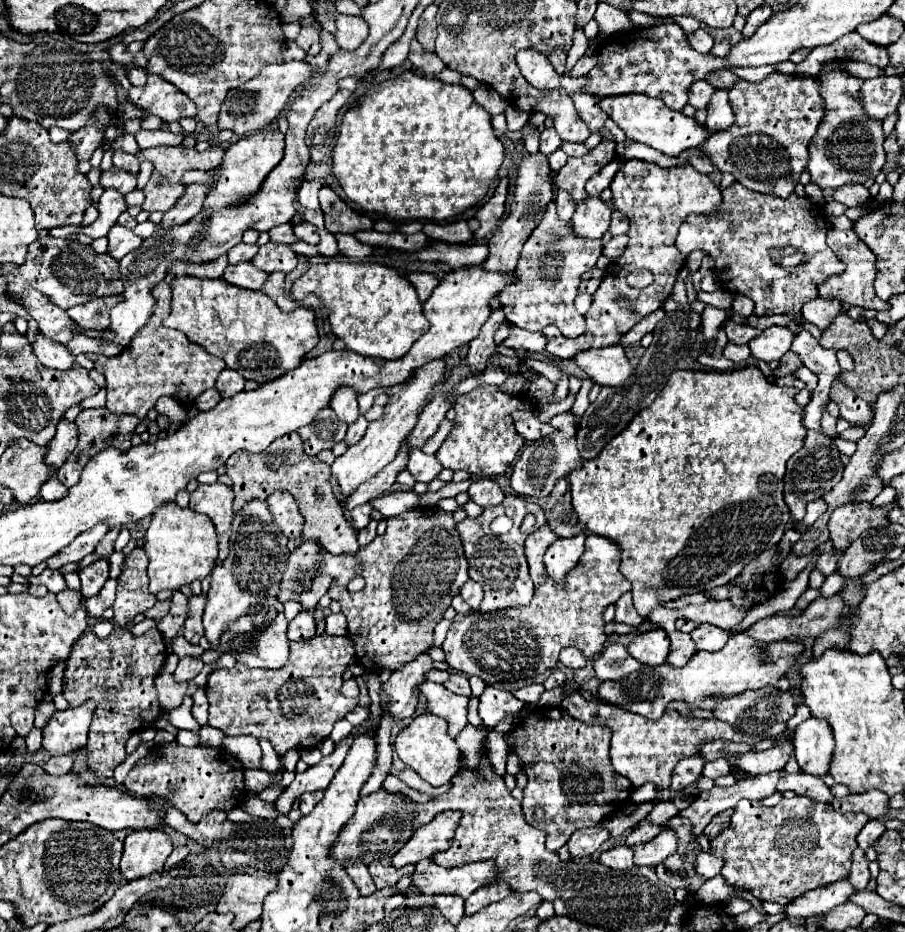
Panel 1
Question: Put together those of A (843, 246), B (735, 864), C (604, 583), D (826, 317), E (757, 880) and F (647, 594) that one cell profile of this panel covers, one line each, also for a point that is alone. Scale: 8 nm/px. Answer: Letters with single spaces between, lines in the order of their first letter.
A
B E
C
D
F

